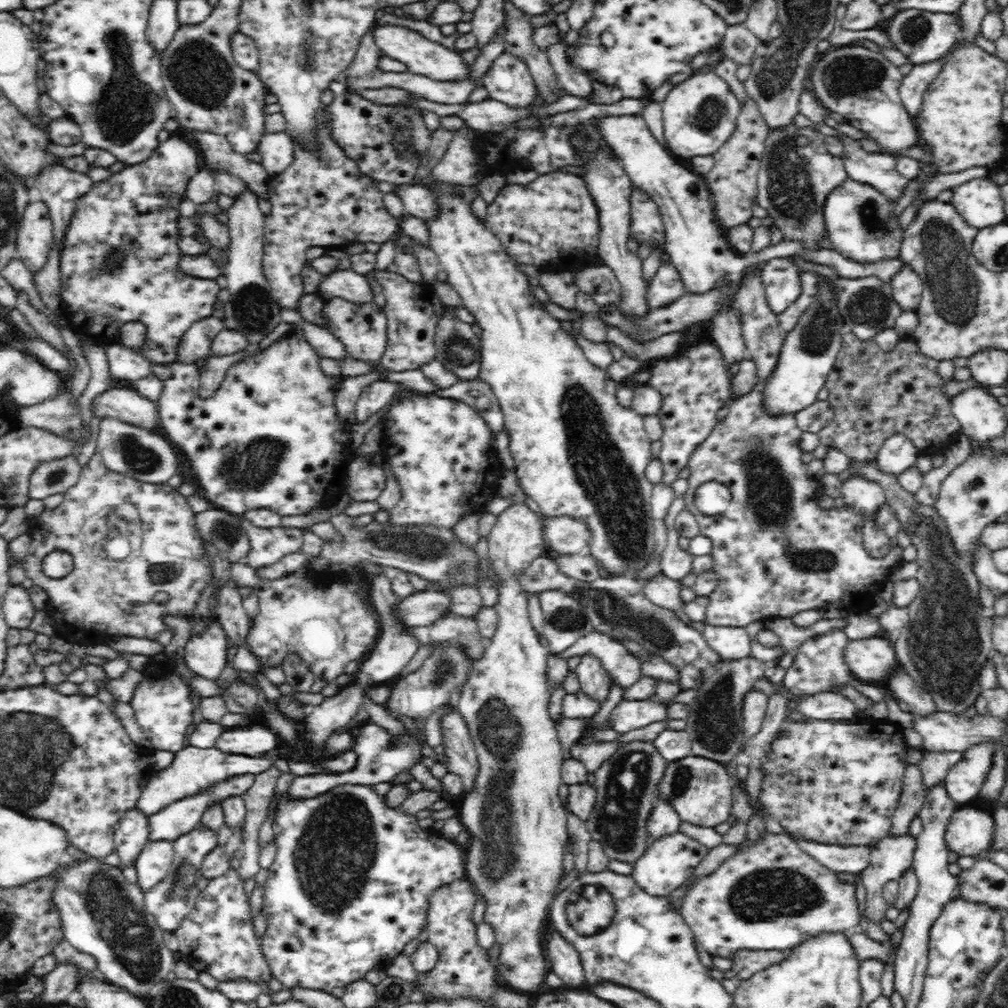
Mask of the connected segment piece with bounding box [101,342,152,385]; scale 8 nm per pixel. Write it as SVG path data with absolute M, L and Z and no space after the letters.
M120 342L101 345L105 347L111 375L124 384L129 385L133 380L152 375L149 362L138 351L131 350Z

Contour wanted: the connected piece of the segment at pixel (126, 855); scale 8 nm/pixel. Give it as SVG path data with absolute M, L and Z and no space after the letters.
M134 807L122 814L114 825L113 842L120 857L120 868L134 866L137 854L150 839L148 817Z

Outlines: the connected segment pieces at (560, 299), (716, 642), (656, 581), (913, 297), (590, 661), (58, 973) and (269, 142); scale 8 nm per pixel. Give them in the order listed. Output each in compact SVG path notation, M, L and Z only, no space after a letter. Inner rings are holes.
M559 269L557 271L541 271L539 285L550 296L550 300L566 309L576 309L576 295L580 291L572 269Z
M705 622L702 635L708 645L718 651L723 660L743 659L751 656L752 639L745 628L712 627Z
M662 573L647 579L644 584L644 595L653 604L665 609L670 609L684 622L687 626L692 625L692 620L684 612L685 603L680 598L681 582L671 580Z
M904 263L896 274L891 276L890 285L894 301L902 307L902 310L916 312L924 291L918 273L908 263Z
M584 653L580 657L580 663L574 672L577 674L581 691L604 704L610 694L610 677L608 671L602 667L600 660L590 653Z
M58 963L43 976L44 991L36 996L38 1005L63 1004L72 990L77 990L79 966Z
M285 131L264 135L258 145L257 154L262 156L261 164L272 176L284 172L292 161L294 143Z

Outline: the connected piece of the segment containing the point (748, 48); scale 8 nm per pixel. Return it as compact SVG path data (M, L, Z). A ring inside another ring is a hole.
M744 23L728 25L722 41L723 55L730 57L738 66L752 64L754 50L762 43Z

